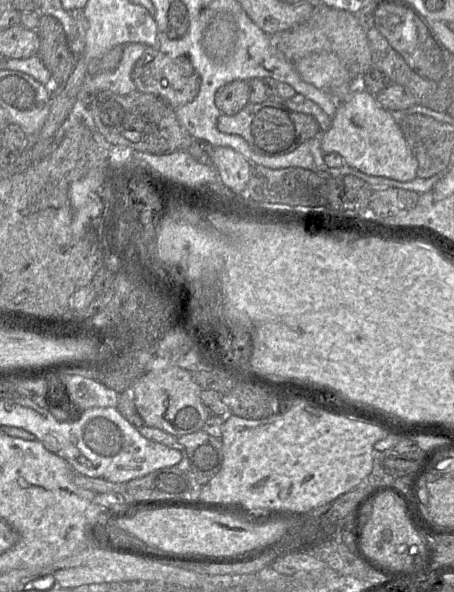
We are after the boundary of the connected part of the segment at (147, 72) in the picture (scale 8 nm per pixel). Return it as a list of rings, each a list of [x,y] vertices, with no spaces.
[[[146,46],[135,63],[131,79],[136,91],[155,95],[177,109],[192,102],[200,90],[201,79],[186,56],[170,57],[157,48]]]

